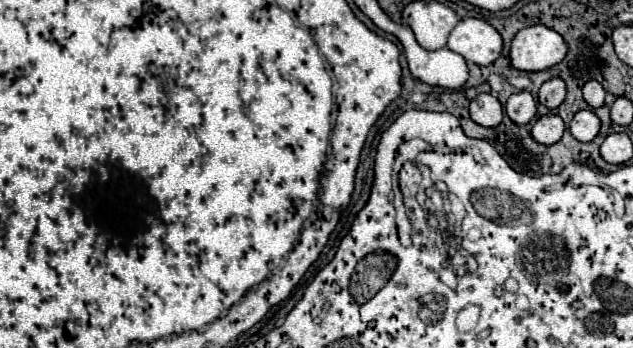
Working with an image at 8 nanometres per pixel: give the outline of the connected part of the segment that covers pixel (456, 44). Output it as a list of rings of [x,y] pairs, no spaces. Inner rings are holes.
[[[462,19],[448,37],[448,49],[476,65],[490,65],[502,53],[500,33],[484,19]]]

